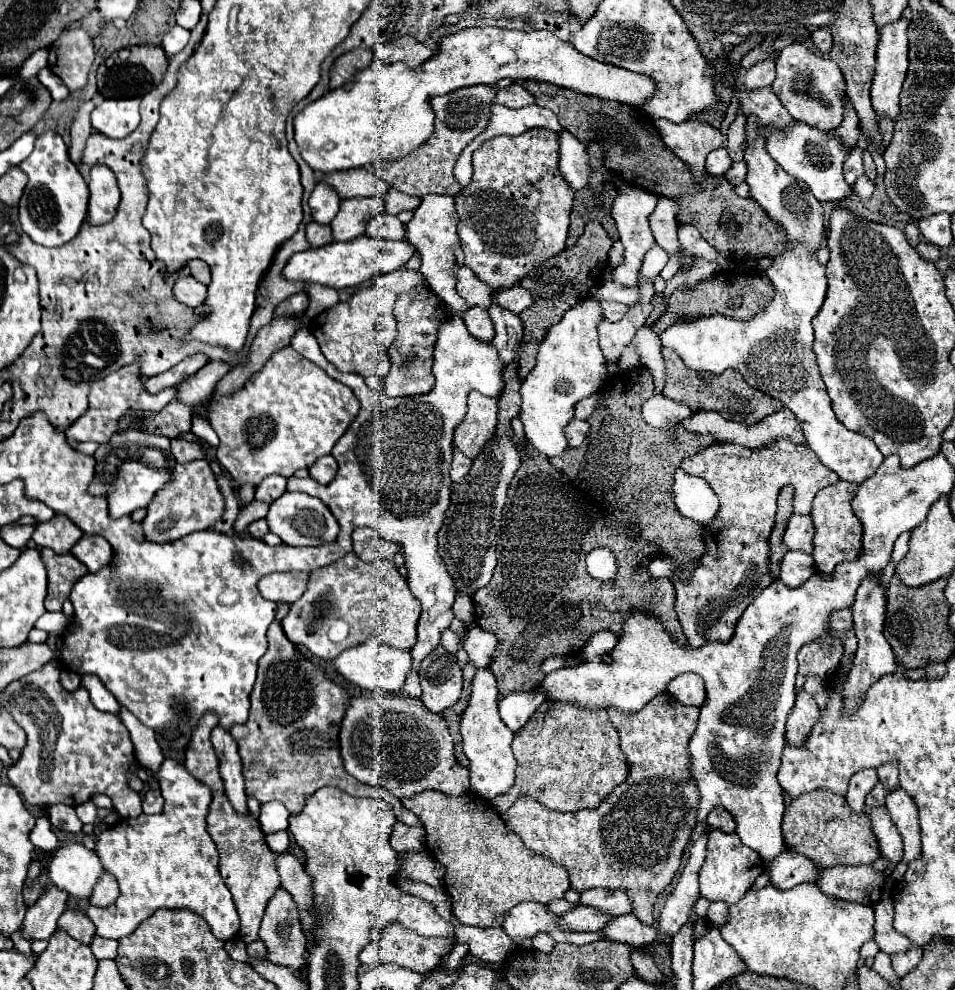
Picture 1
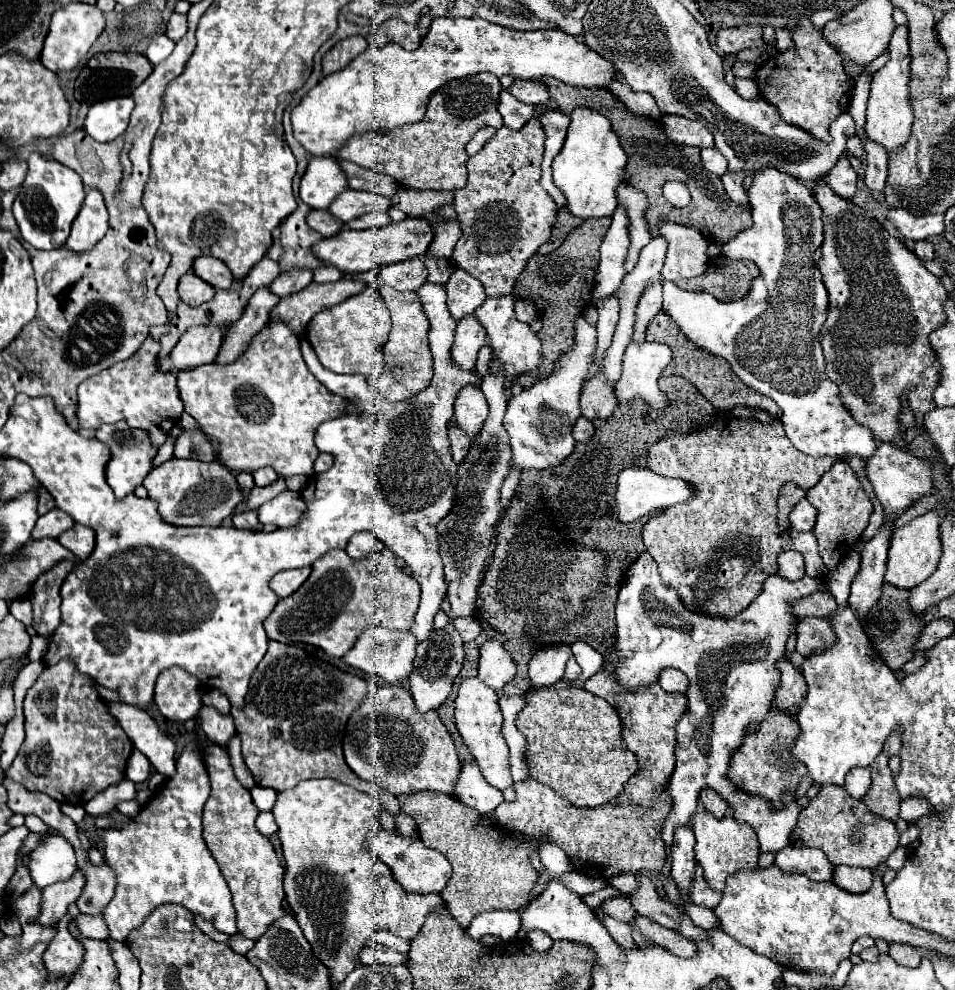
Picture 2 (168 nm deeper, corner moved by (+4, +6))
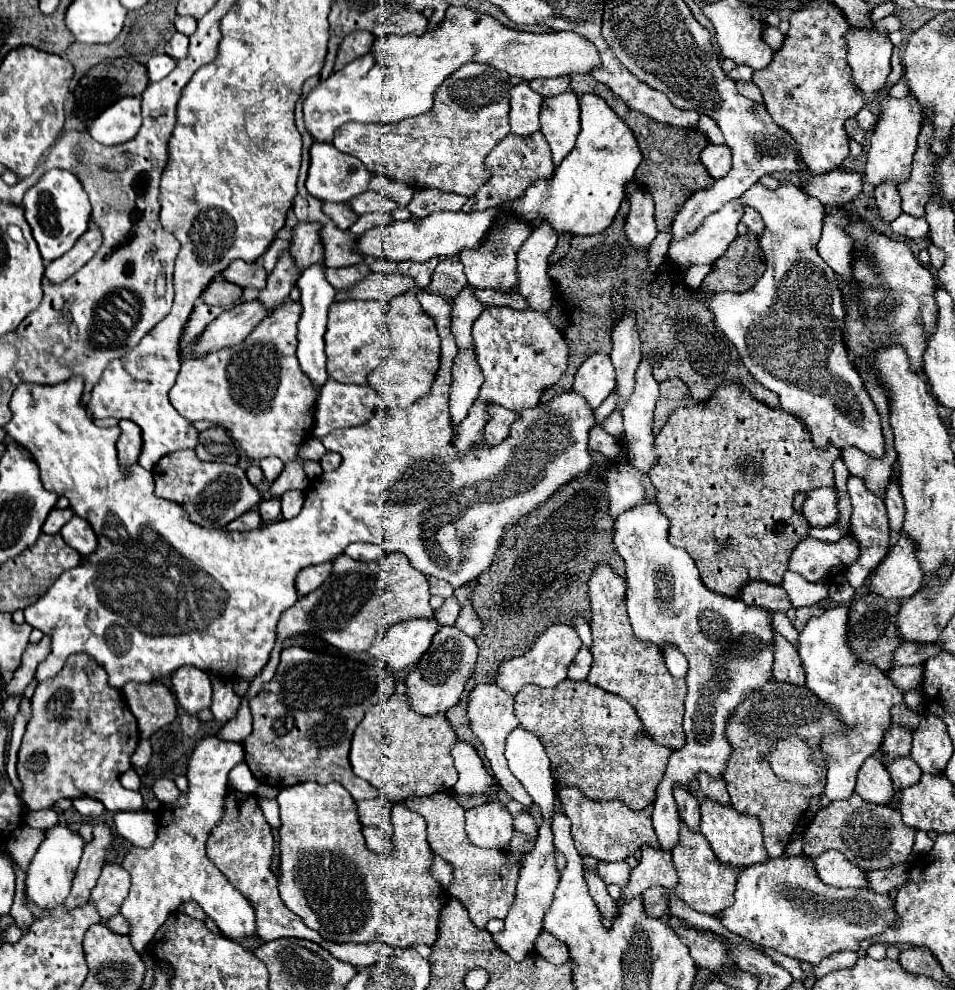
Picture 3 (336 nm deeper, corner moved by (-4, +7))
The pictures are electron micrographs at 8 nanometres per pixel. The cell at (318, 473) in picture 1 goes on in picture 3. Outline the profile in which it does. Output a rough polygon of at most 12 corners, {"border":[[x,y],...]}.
{"border":[[327,452],[319,462],[325,472],[339,468],[341,456]]}

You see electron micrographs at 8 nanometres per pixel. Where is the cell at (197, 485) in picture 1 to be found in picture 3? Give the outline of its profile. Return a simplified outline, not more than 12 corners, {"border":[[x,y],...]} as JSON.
{"border":[[195,450],[163,456],[155,496],[203,528],[225,528],[261,502],[241,466]]}

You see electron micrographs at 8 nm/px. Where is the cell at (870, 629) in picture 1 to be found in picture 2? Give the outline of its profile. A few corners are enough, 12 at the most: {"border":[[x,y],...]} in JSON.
{"border":[[893,521],[857,541],[849,607],[865,617],[881,595]]}

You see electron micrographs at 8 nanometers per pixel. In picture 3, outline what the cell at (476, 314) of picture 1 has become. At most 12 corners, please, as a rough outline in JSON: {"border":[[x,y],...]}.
{"border":[[475,350],[453,360],[451,418],[459,424],[473,406],[483,374]]}

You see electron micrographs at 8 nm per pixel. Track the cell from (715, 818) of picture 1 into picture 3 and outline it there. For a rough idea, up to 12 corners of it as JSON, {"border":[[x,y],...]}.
{"border":[[699,774],[699,786],[707,798],[731,804],[723,778]]}

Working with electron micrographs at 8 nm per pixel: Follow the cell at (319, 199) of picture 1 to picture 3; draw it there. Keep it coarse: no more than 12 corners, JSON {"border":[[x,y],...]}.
{"border":[[333,144],[311,146],[307,192],[349,202],[369,170]]}

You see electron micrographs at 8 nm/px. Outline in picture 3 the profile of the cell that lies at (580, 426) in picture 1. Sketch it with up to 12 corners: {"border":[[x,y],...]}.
{"border":[[601,426],[589,432],[589,448],[615,458],[623,450]]}

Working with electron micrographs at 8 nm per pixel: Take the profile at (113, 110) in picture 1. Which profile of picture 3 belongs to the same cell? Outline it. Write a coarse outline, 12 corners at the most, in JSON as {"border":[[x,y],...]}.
{"border":[[121,98],[91,122],[99,144],[133,140],[141,100]]}

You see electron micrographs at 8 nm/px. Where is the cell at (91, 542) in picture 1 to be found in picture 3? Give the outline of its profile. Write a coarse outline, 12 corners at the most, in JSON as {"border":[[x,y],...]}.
{"border":[[79,516],[61,528],[81,556],[97,550],[93,528]]}

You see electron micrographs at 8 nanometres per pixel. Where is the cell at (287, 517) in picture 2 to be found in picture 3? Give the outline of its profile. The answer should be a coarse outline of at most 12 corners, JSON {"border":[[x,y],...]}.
{"border":[[267,498],[259,504],[263,522],[281,516],[281,500]]}

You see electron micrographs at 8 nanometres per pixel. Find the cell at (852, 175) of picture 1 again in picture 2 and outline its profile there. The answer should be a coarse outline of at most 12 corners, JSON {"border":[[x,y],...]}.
{"border":[[843,155],[825,183],[843,199],[855,195],[857,173]]}

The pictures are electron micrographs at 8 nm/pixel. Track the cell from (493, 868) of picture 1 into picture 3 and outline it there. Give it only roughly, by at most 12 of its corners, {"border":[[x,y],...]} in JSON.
{"border":[[447,792],[403,804],[453,864],[447,892],[485,928],[515,902],[519,864],[471,844]]}

